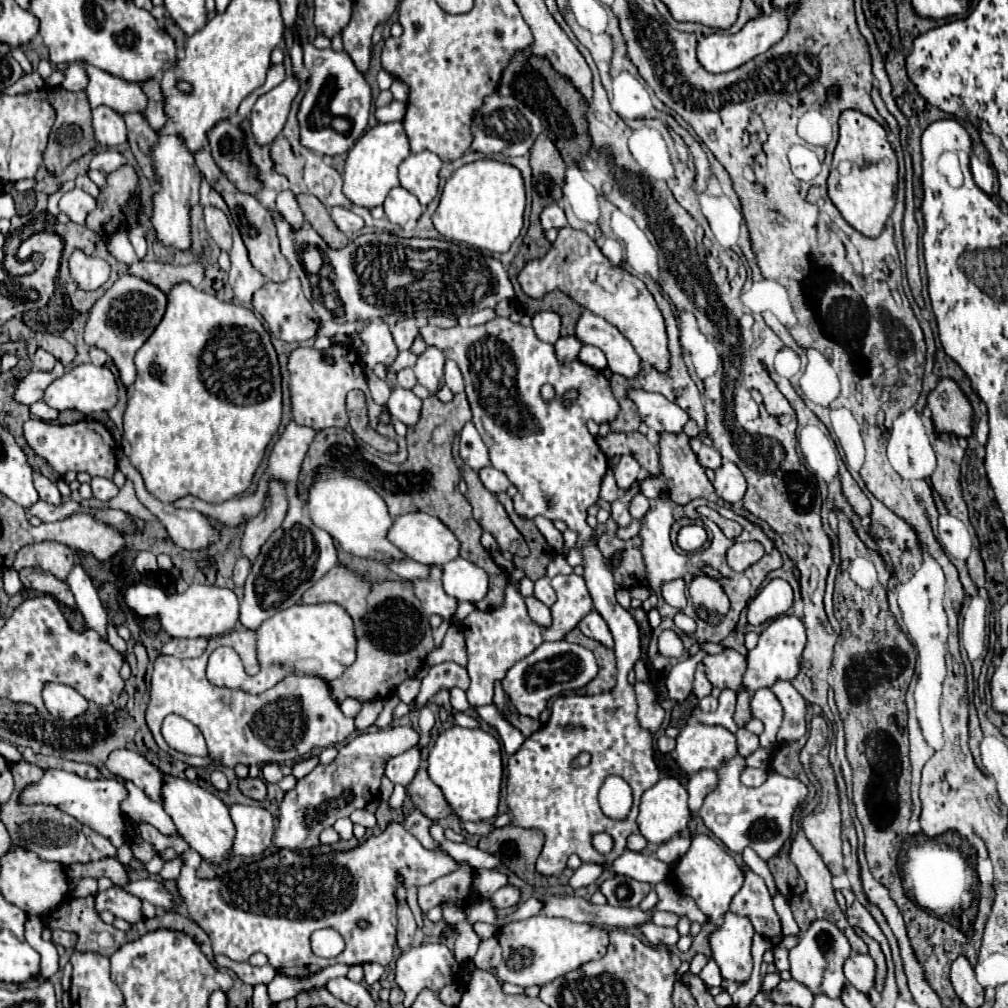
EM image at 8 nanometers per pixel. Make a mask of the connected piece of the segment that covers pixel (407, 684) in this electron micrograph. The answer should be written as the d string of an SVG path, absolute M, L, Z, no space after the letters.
M412 677L412 679L406 679L398 689L396 689L396 695L404 701L404 703L412 703L416 699L420 691L420 679Z

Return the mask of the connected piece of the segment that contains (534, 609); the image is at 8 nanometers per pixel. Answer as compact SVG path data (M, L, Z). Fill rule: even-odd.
M536 597L534 599L526 599L526 605L528 605L528 613L530 613L534 623L538 623L542 627L550 627L552 615L550 615L550 609L546 605L542 605Z

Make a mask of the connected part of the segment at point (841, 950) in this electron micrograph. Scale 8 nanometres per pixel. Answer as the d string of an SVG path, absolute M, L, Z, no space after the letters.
M814 921L810 925L810 929L806 933L802 933L800 943L790 949L790 973L792 979L796 979L798 983L806 985L814 995L824 993L828 997L840 997L844 985L846 985L846 977L842 971L844 961L850 957L852 949L848 939L844 937L844 933L830 921Z

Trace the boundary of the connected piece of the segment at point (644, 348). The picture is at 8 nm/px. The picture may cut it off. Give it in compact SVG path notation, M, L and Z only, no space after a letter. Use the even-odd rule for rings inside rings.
M568 225L558 229L558 237L546 257L530 261L530 265L520 271L518 281L524 293L534 299L544 297L552 289L560 289L584 309L618 327L618 331L632 343L642 361L654 365L658 371L666 371L670 367L666 327L662 313L654 303L654 297L638 277L630 275L618 265L612 265L586 231L578 231Z

